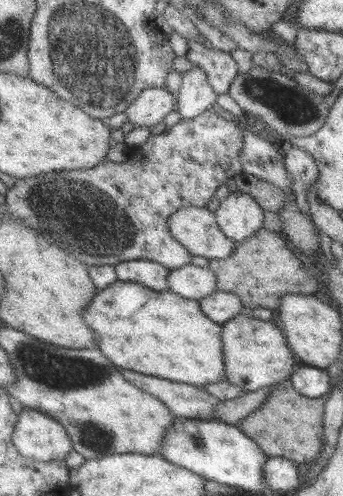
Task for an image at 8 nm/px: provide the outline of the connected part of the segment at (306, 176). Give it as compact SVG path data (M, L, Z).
M286 146L284 168L295 193L295 202L304 216L310 217L309 205L305 202L305 189L317 182L317 167L311 155L293 146Z

